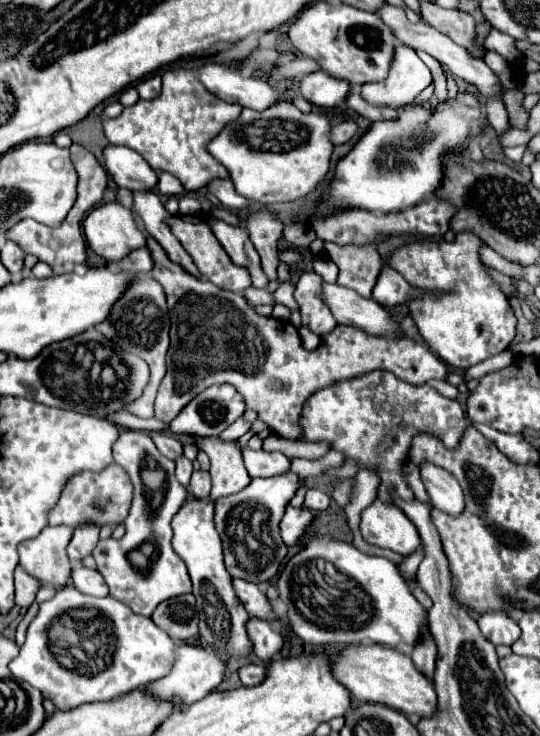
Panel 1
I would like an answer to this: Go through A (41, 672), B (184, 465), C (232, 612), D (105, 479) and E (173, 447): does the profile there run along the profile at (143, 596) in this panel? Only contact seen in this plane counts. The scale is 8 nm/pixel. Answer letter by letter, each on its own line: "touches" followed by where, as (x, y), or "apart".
A: touches (129, 606)
B: touches (176, 477)
C: touches (176, 552)
D: touches (132, 486)
E: touches (159, 450)

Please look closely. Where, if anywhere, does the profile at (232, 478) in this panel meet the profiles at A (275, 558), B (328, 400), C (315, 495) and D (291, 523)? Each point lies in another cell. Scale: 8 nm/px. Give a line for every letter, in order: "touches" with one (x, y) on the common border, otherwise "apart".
A: touches (232, 493)
B: apart
C: apart
D: apart

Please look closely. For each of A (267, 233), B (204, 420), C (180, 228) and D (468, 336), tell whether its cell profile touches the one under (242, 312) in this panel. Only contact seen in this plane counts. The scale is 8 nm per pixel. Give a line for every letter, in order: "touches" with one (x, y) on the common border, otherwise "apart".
A: apart
B: touches (207, 388)
C: touches (219, 286)
D: touches (437, 355)

